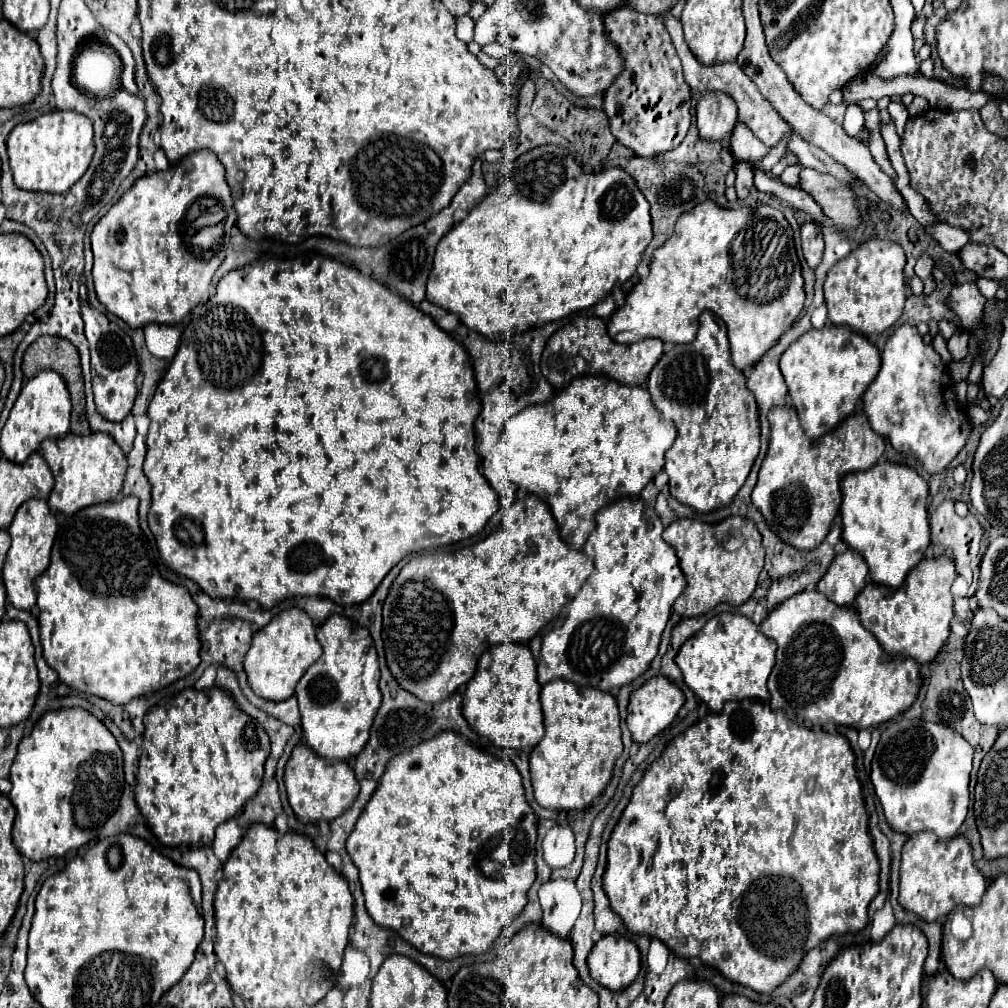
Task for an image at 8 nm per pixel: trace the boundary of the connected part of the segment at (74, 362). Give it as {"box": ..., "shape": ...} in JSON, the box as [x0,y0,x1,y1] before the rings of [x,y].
{"box":[22,337,90,435],"shape":[[[40,337],[36,339],[24,353],[24,361],[22,361],[22,373],[26,379],[34,377],[36,373],[40,373],[42,369],[52,369],[56,371],[68,385],[70,397],[72,397],[72,423],[70,423],[70,431],[76,435],[90,435],[90,425],[86,419],[86,411],[84,411],[84,383],[82,383],[82,371],[80,371],[80,357],[78,351],[72,343],[68,343],[68,339],[62,337]]]}

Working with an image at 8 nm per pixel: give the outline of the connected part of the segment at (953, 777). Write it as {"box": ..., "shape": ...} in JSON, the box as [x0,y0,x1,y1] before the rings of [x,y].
{"box":[870,719,972,843],"shape":[[[902,719],[888,725],[870,773],[888,825],[904,835],[934,831],[940,843],[952,839],[968,813],[972,755],[972,745],[946,725],[924,719]]]}

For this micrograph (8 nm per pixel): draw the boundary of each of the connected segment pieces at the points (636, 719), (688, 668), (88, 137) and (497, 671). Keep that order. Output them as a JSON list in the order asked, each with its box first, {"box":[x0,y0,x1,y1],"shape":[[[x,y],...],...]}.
[{"box":[626,675,684,743],"shape":[[[658,675],[658,677],[652,677],[650,681],[646,681],[642,687],[632,691],[630,703],[628,703],[626,723],[632,733],[632,739],[636,743],[648,743],[654,735],[658,735],[662,729],[666,729],[674,721],[674,717],[678,715],[682,705],[684,705],[684,695],[670,679]]]},{"box":[676,613,776,712],"shape":[[[720,613],[680,647],[676,665],[692,693],[706,703],[710,711],[720,712],[726,701],[770,697],[766,681],[774,667],[774,655],[776,643],[768,639],[748,617],[740,613]]]},{"box":[8,111,94,193],"shape":[[[50,111],[30,123],[20,123],[8,135],[10,167],[18,187],[28,191],[66,193],[88,169],[94,155],[92,121],[76,111]]]},{"box":[462,643,544,753],"shape":[[[504,643],[504,645],[492,645],[488,651],[482,653],[476,675],[470,679],[466,693],[464,693],[464,707],[462,713],[470,725],[472,731],[478,735],[488,737],[492,743],[516,751],[530,753],[534,745],[540,743],[544,737],[544,717],[542,717],[542,705],[540,705],[540,683],[536,681],[536,661],[532,659],[528,645],[516,645],[516,643]]]}]

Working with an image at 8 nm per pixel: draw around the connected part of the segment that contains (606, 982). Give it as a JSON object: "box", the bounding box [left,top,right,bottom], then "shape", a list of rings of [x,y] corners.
{"box":[588,935,640,991],"shape":[[[604,935],[588,955],[590,977],[610,991],[624,991],[640,971],[640,951],[624,935]]]}

